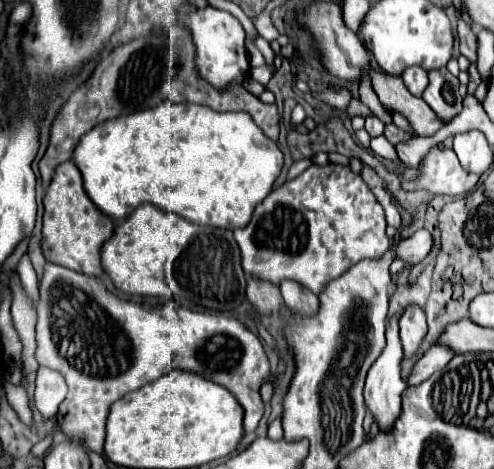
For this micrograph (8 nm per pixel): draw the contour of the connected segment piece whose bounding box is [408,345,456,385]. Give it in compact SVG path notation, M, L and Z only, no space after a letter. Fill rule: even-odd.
M434 345L414 367L408 385L418 385L422 381L426 381L428 377L432 377L436 371L442 371L452 359L456 357L456 353L448 347L448 345Z

